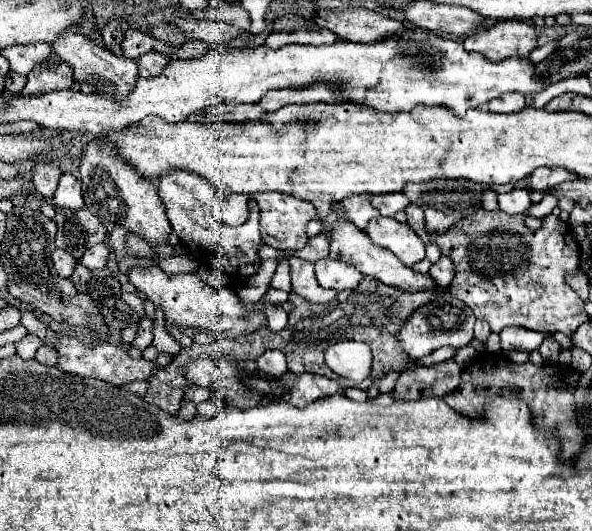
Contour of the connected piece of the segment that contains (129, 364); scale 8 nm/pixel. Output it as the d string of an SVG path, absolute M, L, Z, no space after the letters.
M65 331L65 333L57 335L55 349L57 349L57 357L59 357L59 363L57 363L59 371L73 373L73 375L79 375L79 377L97 377L97 379L103 379L107 383L113 383L115 387L129 385L137 379L149 379L155 373L155 367L157 367L155 361L129 357L127 349L123 349L121 345L115 345L111 341L85 345L75 335L71 335L71 331Z

